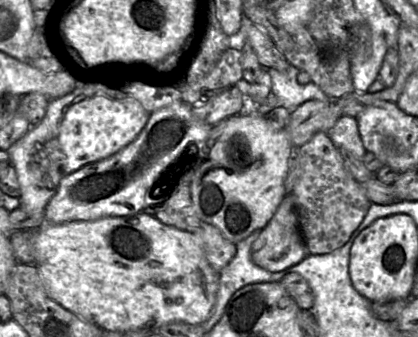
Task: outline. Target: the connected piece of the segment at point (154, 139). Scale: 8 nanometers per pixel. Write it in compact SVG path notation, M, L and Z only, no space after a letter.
M175 102L156 110L150 114L148 122L136 139L125 148L109 158L88 164L65 176L45 207L45 223L61 225L105 217L129 217L161 204L168 197L168 193L167 189L155 189L157 183L161 182L176 164L182 162L182 154L187 148L206 141L213 128L198 120L193 115L191 106L184 102Z

